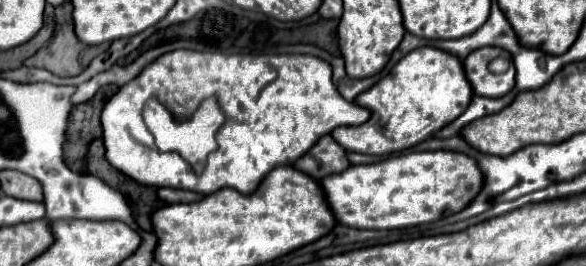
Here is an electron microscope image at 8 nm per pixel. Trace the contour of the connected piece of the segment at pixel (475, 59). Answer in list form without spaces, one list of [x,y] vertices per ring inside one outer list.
[[[482,47],[482,49],[472,51],[464,59],[464,71],[466,71],[466,77],[468,77],[476,95],[502,97],[508,91],[512,91],[512,87],[516,83],[514,65],[510,65],[506,73],[492,73],[488,69],[488,63],[498,55],[500,57],[510,57],[508,51],[504,51],[500,47]]]

